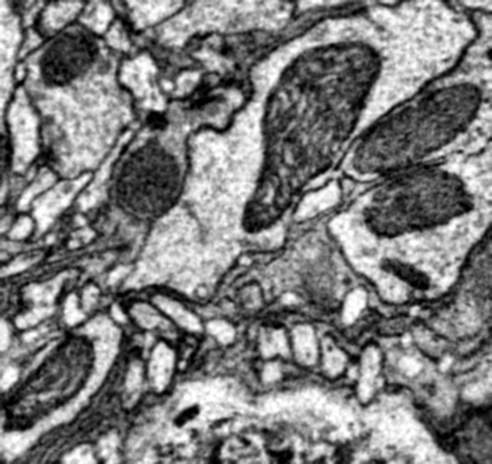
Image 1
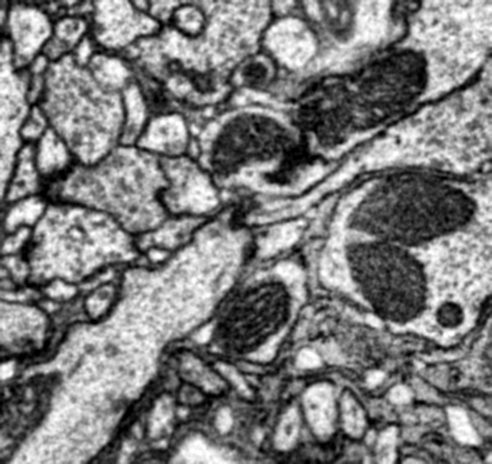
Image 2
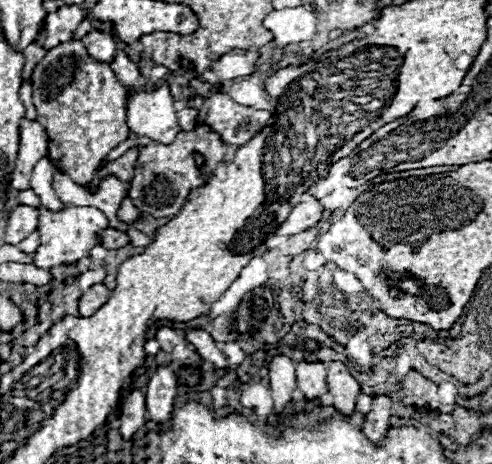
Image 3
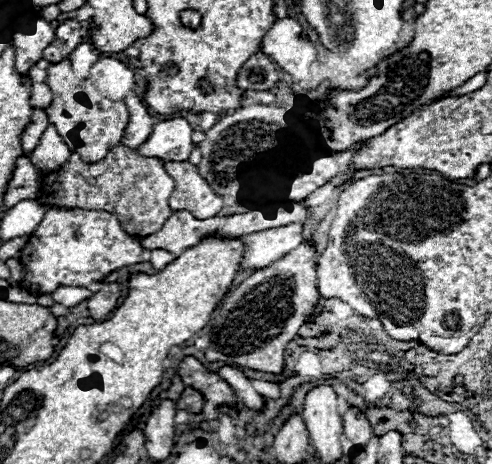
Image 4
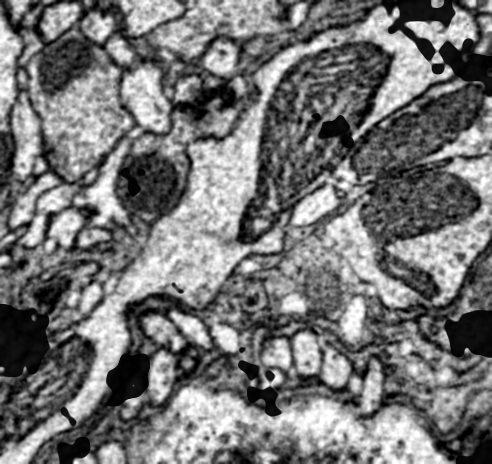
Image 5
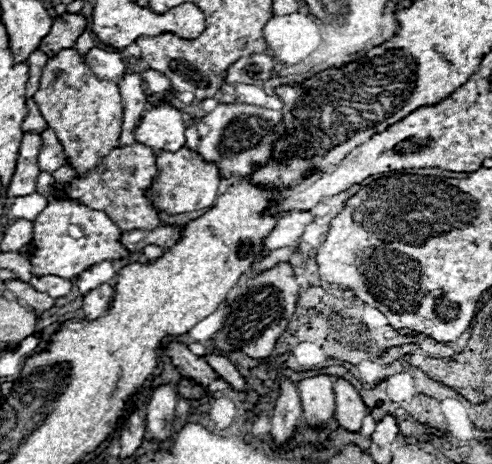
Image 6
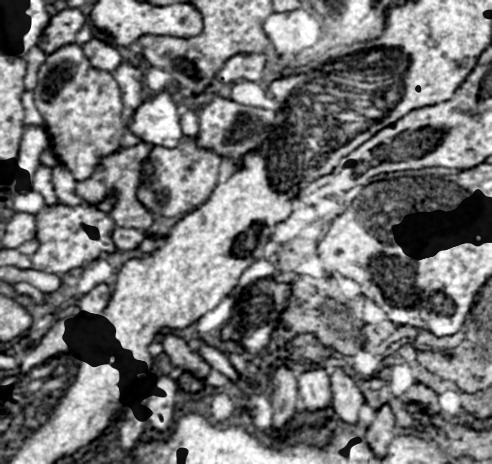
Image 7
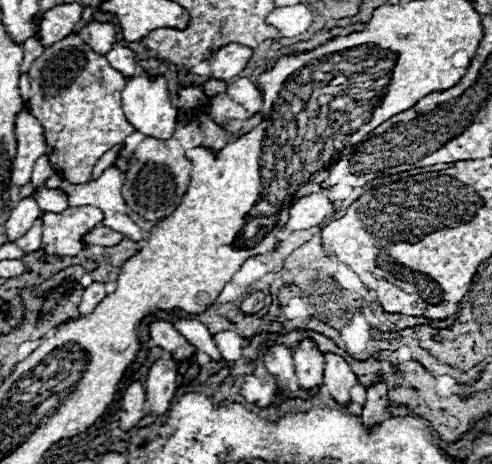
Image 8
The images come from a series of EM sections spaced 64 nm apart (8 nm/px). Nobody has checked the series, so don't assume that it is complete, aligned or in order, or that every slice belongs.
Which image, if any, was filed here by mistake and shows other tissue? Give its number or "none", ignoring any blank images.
none

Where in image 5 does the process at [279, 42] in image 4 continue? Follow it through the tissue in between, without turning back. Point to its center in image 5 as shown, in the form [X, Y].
[298, 12]

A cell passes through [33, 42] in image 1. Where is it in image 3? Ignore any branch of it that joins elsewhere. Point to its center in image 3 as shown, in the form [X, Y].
[34, 53]

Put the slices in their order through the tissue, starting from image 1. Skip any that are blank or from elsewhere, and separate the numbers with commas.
1, 5, 8, 3, 7, 6, 2, 4

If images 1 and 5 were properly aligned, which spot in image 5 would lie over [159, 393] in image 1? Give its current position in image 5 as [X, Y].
[159, 393]

